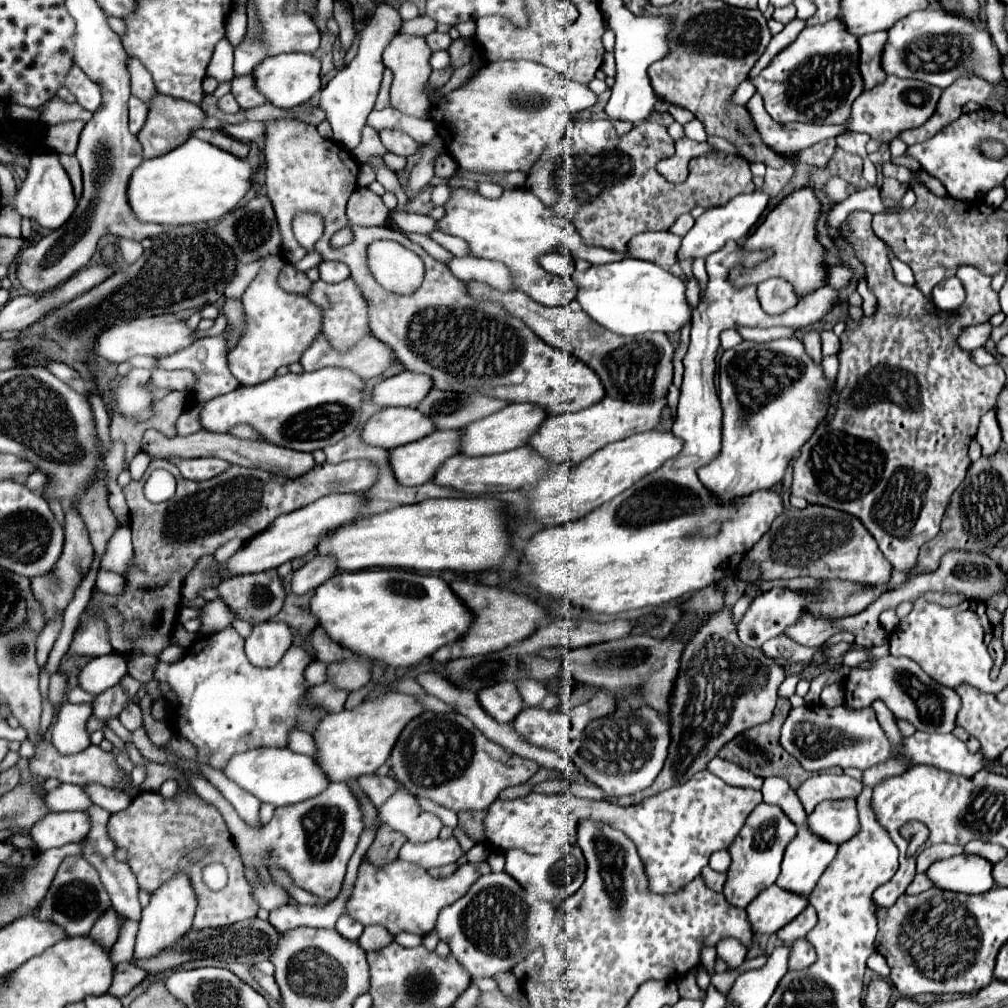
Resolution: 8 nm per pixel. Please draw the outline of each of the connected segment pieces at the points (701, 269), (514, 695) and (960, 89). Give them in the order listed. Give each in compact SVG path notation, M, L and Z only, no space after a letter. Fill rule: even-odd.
M703 259L693 261L693 275L695 275L695 279L699 281L701 297L703 297L703 295L705 295L705 289L707 289L707 271L705 271L705 261L703 261Z
M501 683L483 689L479 693L479 703L497 723L511 723L523 709L523 701L515 683Z
M977 73L959 77L951 87L943 91L941 101L937 103L937 111L929 117L929 121L925 121L925 125L921 127L901 131L897 139L905 141L907 145L915 145L933 137L937 131L949 125L949 121L955 121L961 115L965 103L975 101L979 105L985 105L989 101L989 93L993 93L993 89L989 89L989 81L981 81Z

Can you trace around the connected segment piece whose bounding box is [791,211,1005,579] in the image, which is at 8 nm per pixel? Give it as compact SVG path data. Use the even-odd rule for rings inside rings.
M853 211L839 227L839 233L853 243L865 263L867 285L877 297L879 309L873 319L863 317L859 323L847 319L837 355L839 375L831 393L833 419L825 427L817 427L813 437L801 447L801 455L793 463L791 493L805 497L809 503L829 505L859 517L891 565L911 579L917 573L921 545L937 535L945 505L971 465L967 447L977 433L981 415L995 405L995 397L1005 385L1003 369L983 369L971 363L969 353L957 345L957 337L963 327L985 323L1001 309L999 295L991 289L991 277L973 265L957 269L956 276L967 291L967 299L957 311L941 313L935 305L929 305L919 289L895 279L885 245L871 229L871 217L867 211Z

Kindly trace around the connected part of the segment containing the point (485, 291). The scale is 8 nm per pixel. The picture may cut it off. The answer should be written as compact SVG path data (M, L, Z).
M469 281L467 283L469 293L475 299L489 299L501 303L509 315L519 317L537 337L541 337L547 345L553 345L555 349L567 351L585 365L589 365L597 377L601 379L601 385L605 387L605 395L637 395L637 401L655 401L667 395L667 389L671 387L673 379L673 341L665 333L645 333L641 337L623 337L617 333L611 333L609 329L597 325L587 313L577 311L573 313L569 307L545 307L535 303L529 295L521 291L495 291L485 283Z

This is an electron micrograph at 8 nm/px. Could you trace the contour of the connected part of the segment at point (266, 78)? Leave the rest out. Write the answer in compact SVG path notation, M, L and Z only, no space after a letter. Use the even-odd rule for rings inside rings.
M285 53L285 55L269 57L253 69L253 75L255 75L257 89L275 107L281 109L291 109L295 105L307 103L321 89L321 61L311 53Z

